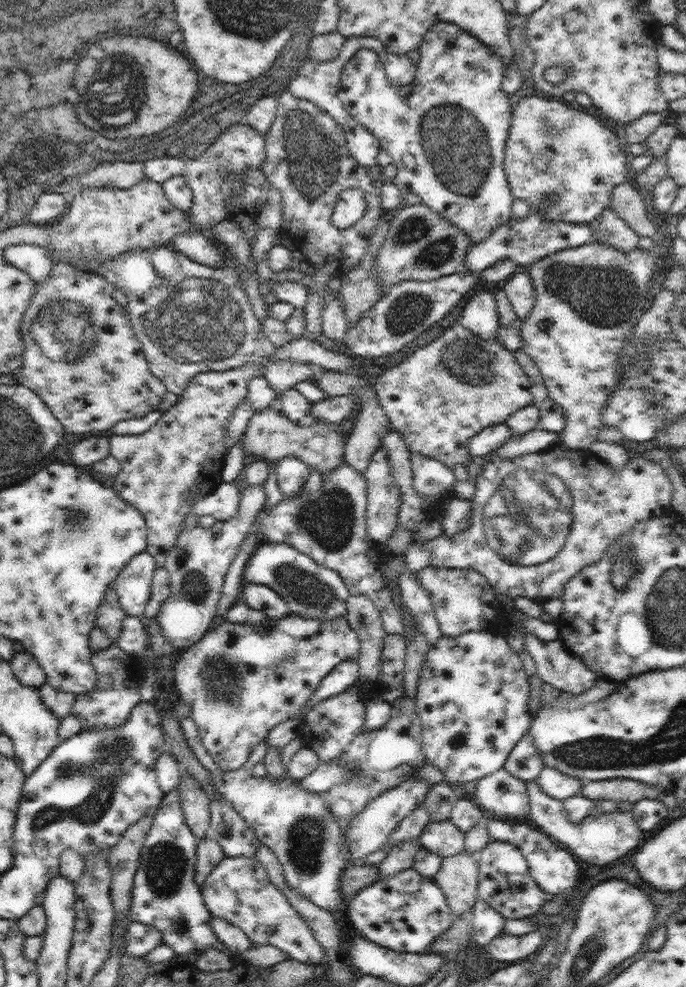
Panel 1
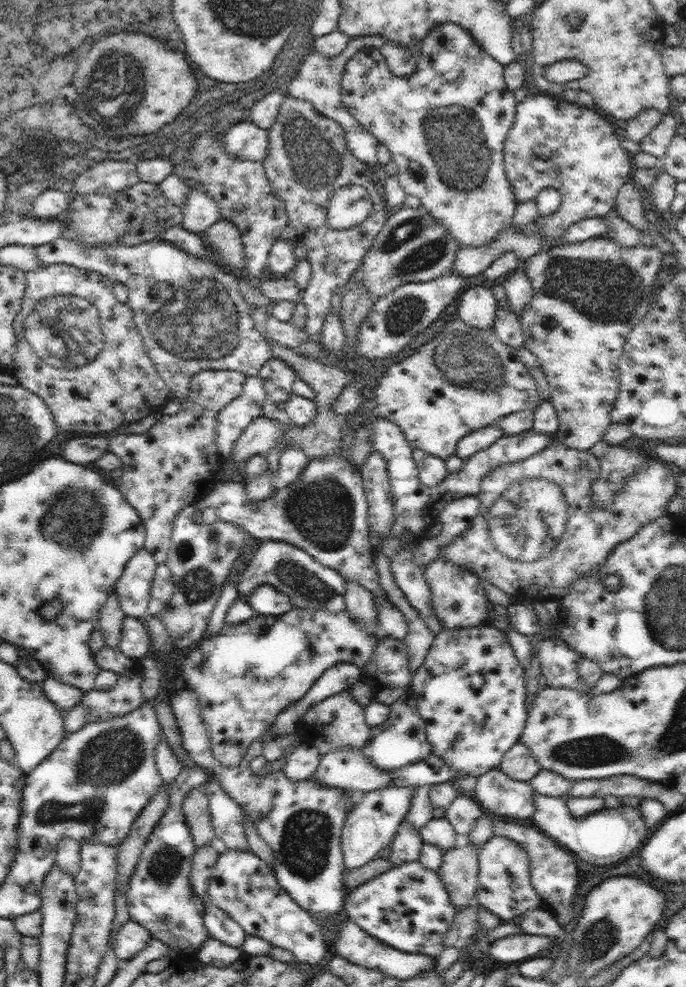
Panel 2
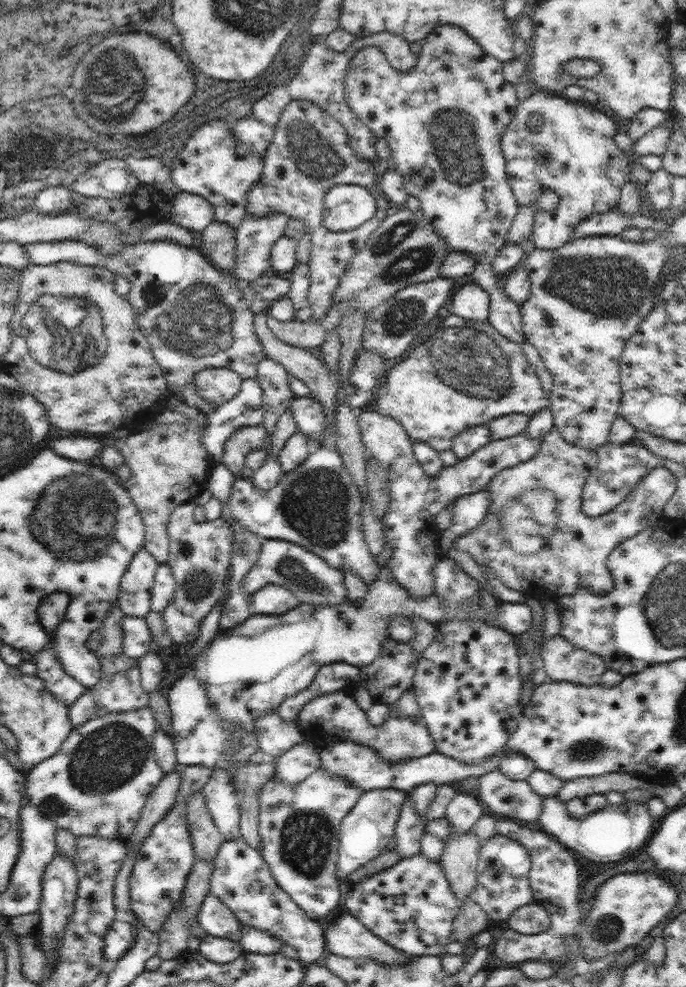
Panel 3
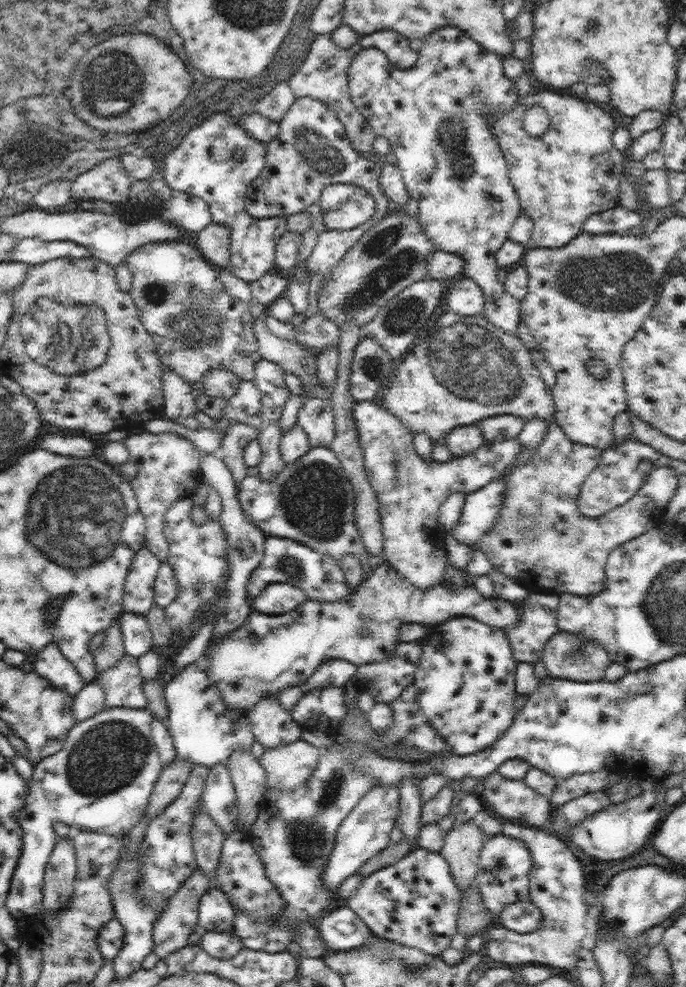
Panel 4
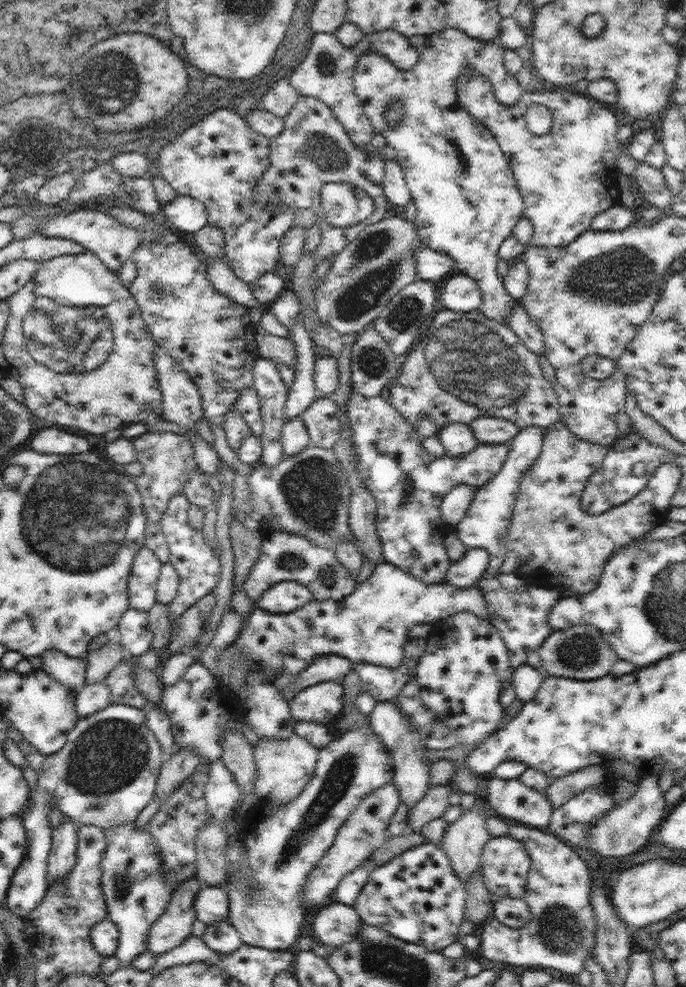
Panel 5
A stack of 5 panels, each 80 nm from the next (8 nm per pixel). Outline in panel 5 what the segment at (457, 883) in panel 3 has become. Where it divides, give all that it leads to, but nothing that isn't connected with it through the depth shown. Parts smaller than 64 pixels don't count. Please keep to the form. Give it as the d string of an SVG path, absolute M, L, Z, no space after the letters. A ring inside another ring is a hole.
M477 799L472 810L463 812L444 831L440 847L450 859L457 877L464 883L481 866L484 845L491 837L486 824L489 814L487 805Z

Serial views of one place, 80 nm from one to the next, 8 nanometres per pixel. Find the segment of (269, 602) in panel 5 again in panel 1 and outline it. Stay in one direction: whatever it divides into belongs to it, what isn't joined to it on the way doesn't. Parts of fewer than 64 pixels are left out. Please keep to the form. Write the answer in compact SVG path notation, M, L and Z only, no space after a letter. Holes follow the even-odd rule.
M247 583L244 585L241 600L250 608L266 612L270 618L282 618L290 613L287 602L269 586Z

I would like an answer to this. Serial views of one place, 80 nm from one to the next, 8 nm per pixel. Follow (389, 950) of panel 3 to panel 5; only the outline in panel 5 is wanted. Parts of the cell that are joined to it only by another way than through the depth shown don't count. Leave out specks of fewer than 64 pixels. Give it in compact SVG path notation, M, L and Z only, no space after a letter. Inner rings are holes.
M334 902L328 907L320 908L312 930L314 938L333 949L347 942L352 942L361 929L361 917L354 907Z

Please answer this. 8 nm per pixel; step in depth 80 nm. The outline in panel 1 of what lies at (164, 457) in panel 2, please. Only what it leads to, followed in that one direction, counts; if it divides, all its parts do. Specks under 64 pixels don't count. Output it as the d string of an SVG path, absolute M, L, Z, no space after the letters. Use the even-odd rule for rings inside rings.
M306 336L294 339L259 365L246 363L237 369L198 373L190 379L179 401L162 413L162 417L144 434L118 435L109 439L109 451L121 466L112 488L126 502L144 515L148 525L146 550L154 557L157 567L164 566L169 550L178 540L186 515L194 503L207 497L222 483L222 467L227 448L225 438L228 421L245 400L251 378L263 375L265 366L274 360L299 360L318 365L325 370L356 372L360 360L348 354L329 350Z

